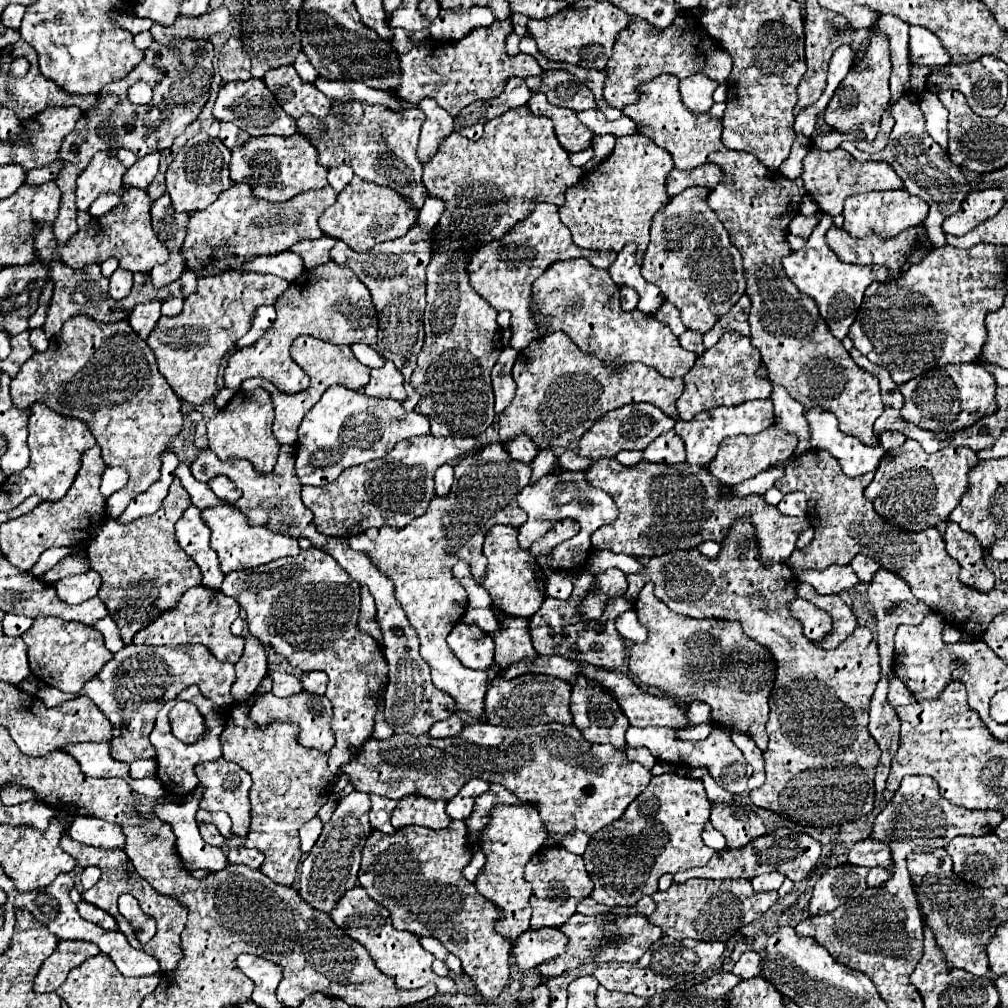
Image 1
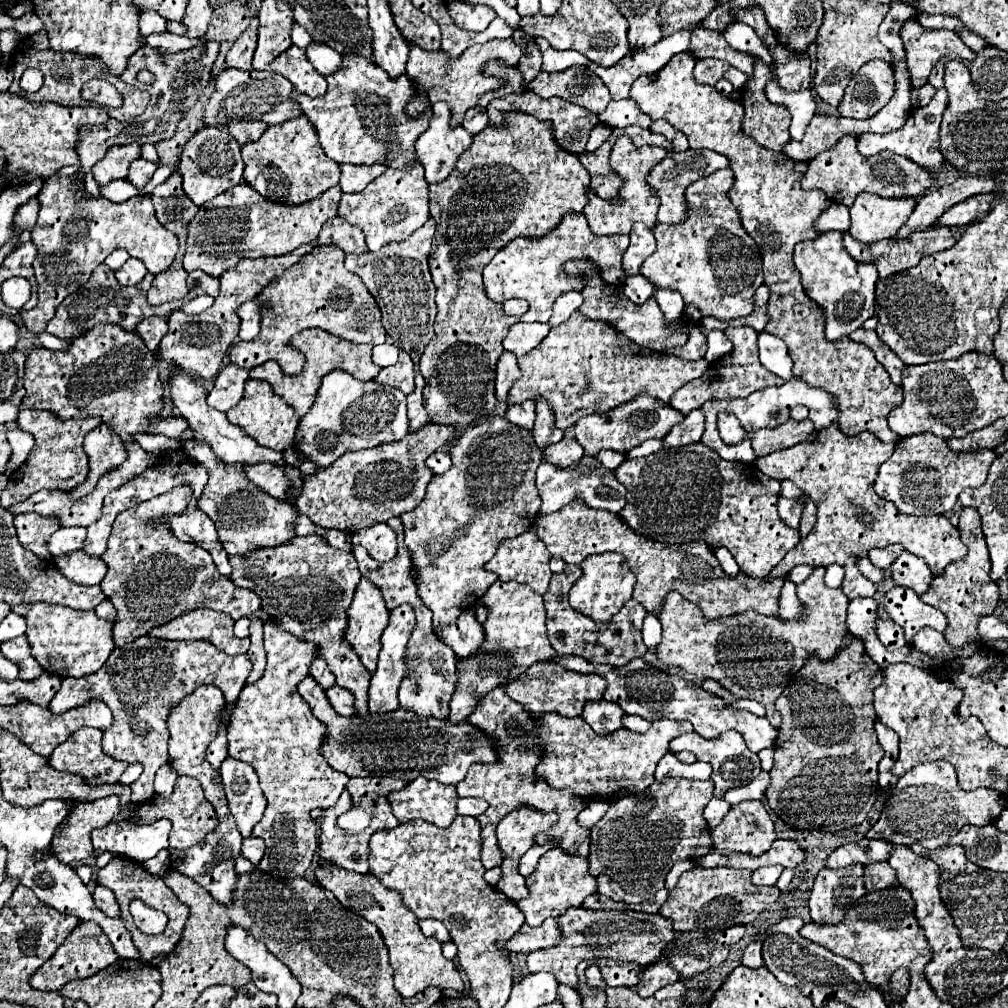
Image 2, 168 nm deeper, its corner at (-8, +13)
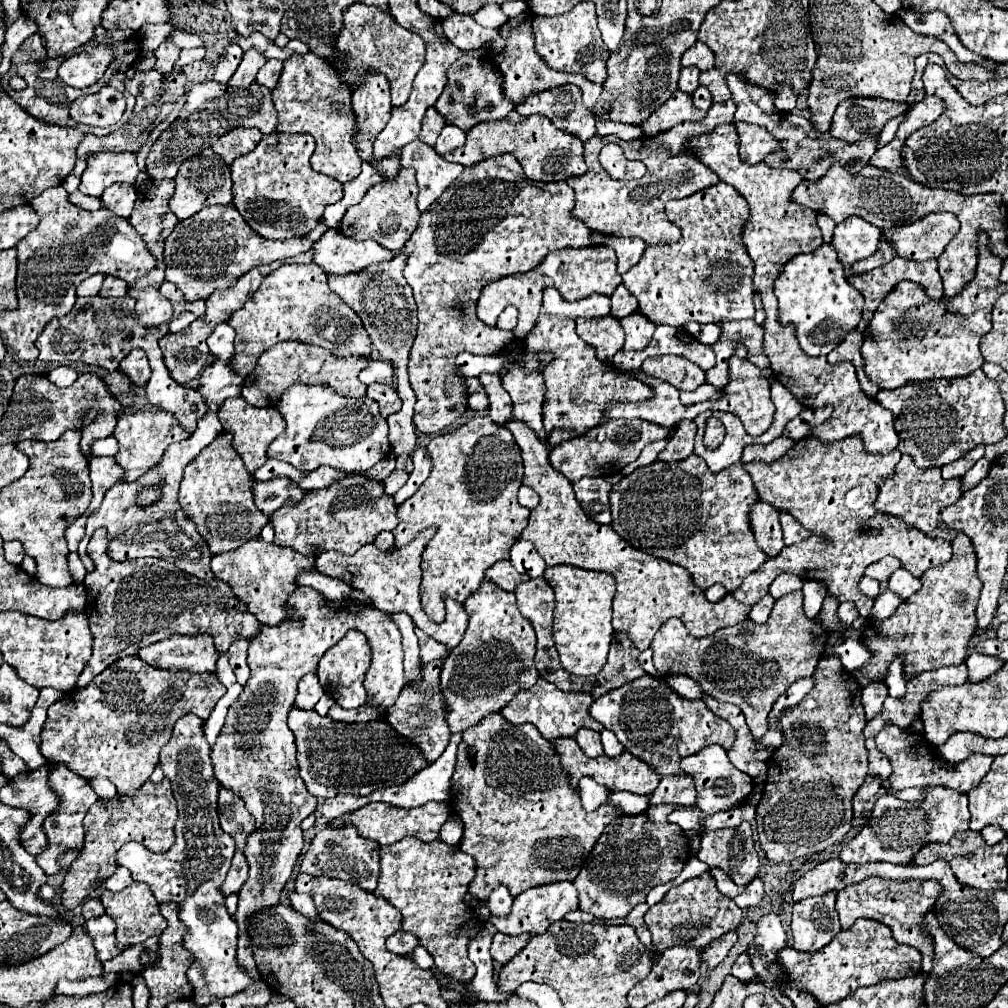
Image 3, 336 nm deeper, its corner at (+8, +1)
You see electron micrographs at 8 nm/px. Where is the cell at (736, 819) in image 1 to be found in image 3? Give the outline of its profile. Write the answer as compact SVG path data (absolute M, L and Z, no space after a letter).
M746 821L736 829L704 831L696 857L708 867L722 869L736 885L748 885L758 873L758 853Z

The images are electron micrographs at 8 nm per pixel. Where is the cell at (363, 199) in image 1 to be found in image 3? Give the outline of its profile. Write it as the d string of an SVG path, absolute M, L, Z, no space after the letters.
M402 169L394 181L382 181L374 185L372 189L368 189L368 193L358 205L346 211L340 223L340 233L356 241L372 239L384 245L386 249L398 253L418 227L420 211L416 207L416 197L418 197L418 183L414 177L414 169Z

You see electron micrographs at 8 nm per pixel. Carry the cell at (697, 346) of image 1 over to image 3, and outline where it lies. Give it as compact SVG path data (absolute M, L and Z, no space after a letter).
M672 355L646 359L642 363L642 371L674 385L678 391L694 391L706 381L706 375L698 365L694 365L684 357L672 357Z

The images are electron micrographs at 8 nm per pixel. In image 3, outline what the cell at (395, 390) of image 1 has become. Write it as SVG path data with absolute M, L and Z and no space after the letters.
M378 383L368 385L368 397L380 405L382 417L388 417L388 415L400 411L400 407L402 407L402 399L398 397L396 389L390 385L378 385Z

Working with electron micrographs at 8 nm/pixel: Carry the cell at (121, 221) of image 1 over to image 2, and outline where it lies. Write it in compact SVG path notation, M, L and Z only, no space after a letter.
M50 177L44 181L38 193L40 211L36 225L32 229L32 243L38 249L34 261L34 273L38 281L38 305L32 311L24 311L24 325L32 333L46 329L48 321L54 317L56 307L78 287L82 287L92 275L94 267L102 263L114 249L122 247L130 257L140 259L150 273L158 275L168 269L178 253L178 237L168 231L154 213L150 195L136 195L122 205L110 205L104 197L80 197L74 199L72 191L74 177Z

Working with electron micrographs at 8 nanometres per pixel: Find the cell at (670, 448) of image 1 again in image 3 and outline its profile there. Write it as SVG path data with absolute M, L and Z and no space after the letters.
M690 419L680 421L678 429L670 437L668 447L658 455L662 461L682 461L684 457L690 457L694 451L694 435L696 435L696 423Z

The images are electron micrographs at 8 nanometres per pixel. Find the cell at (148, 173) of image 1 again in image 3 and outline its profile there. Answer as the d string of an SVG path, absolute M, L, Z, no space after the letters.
M114 183L110 187L104 189L102 197L102 207L114 211L116 215L128 219L132 209L134 209L134 201L136 201L136 191L132 185L124 185L124 183Z

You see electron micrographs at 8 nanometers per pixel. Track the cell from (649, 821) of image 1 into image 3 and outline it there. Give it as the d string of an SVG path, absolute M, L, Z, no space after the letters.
M656 805L642 815L614 819L604 829L580 875L574 879L580 893L580 911L592 913L598 919L624 919L632 907L646 901L652 887L668 883L680 875L682 867L690 859L690 849L684 831L666 821L674 807L676 805Z

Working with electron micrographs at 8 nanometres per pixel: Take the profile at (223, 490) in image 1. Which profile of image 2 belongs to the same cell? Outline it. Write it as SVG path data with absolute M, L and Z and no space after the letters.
M272 463L244 465L244 475L250 483L254 483L264 493L268 493L276 499L286 497L284 493L288 489L288 479L286 479L286 475L282 473L282 469L278 465L272 465Z

